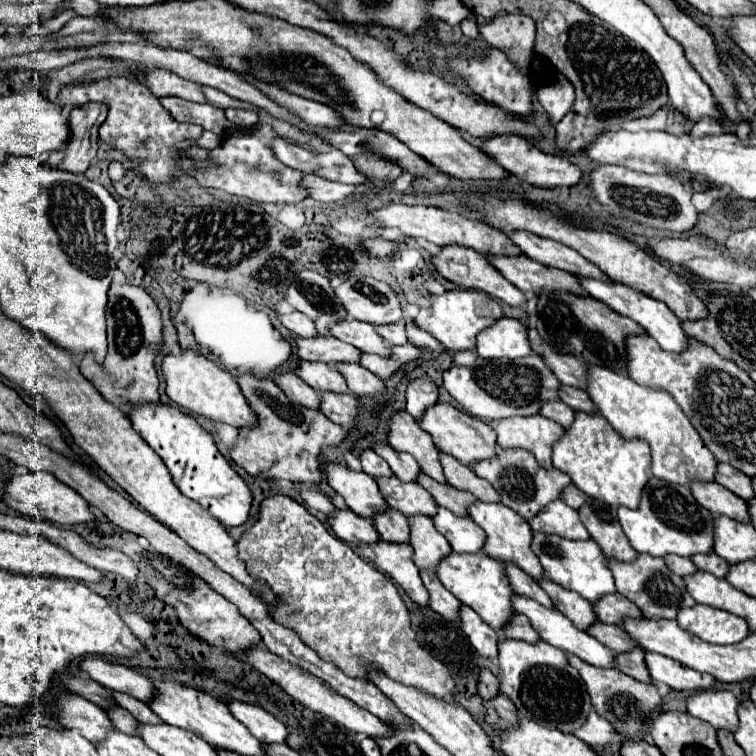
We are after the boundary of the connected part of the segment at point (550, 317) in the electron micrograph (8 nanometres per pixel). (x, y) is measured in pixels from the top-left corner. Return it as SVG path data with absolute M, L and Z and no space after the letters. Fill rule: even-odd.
M541 294L537 300L537 318L537 332L551 348L561 354L573 354L589 366L605 366L617 374L627 374L627 338L647 334L637 322L619 316L603 302L577 294Z

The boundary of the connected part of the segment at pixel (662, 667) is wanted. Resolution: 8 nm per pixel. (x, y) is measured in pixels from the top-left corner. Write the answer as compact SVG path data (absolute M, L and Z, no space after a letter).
M645 652L645 662L651 672L651 678L665 682L673 690L699 692L699 690L711 690L717 684L717 680L711 674L701 674L693 668L679 664L677 660L671 660L655 652Z

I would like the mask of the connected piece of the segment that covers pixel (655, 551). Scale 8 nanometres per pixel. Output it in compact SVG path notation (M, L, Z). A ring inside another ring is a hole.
M651 478L643 490L641 504L637 510L629 510L625 506L619 508L619 522L631 546L641 554L647 552L649 556L657 558L677 554L683 558L691 558L695 554L713 552L713 514L693 498L689 486L679 486L659 478Z

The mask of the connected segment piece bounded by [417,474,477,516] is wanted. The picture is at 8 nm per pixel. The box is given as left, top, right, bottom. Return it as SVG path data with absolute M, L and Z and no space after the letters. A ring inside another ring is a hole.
M421 474L417 482L435 498L435 502L439 506L447 508L455 516L469 516L469 506L473 502L477 502L477 498L473 498L473 494L457 490L457 488L453 488L449 484L439 484L433 478L429 478L427 474Z

